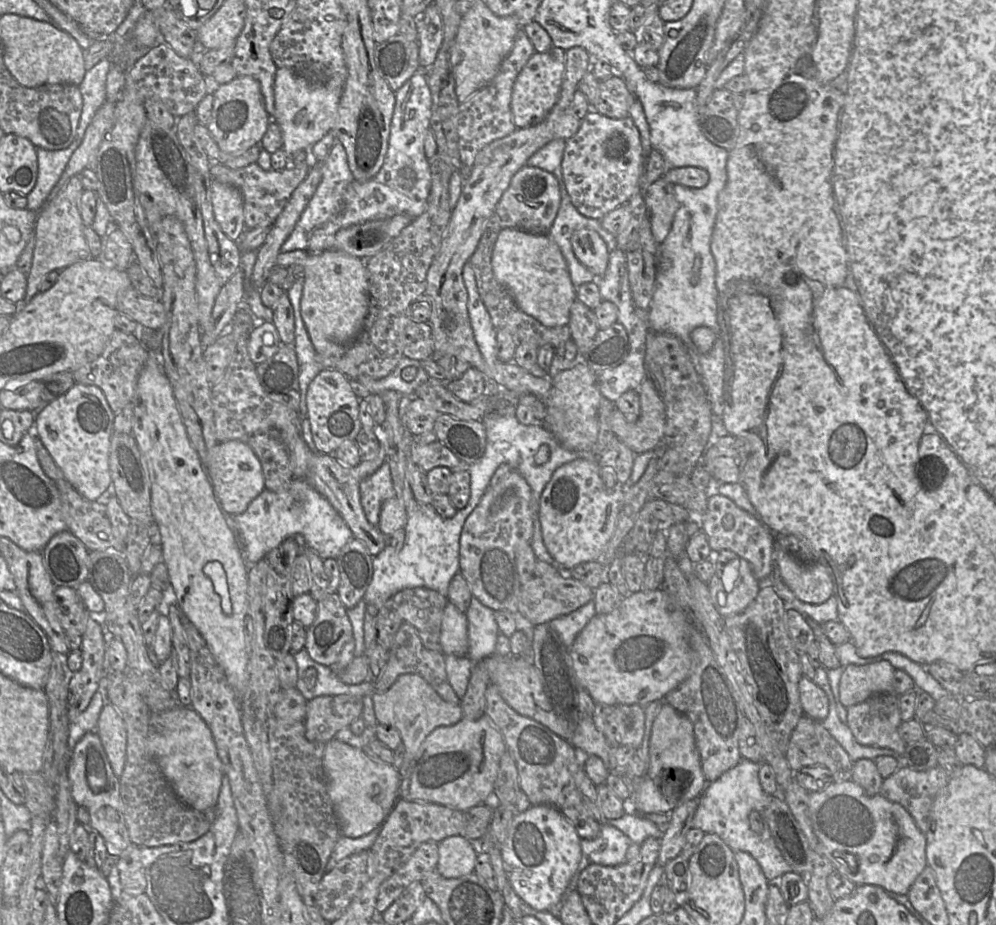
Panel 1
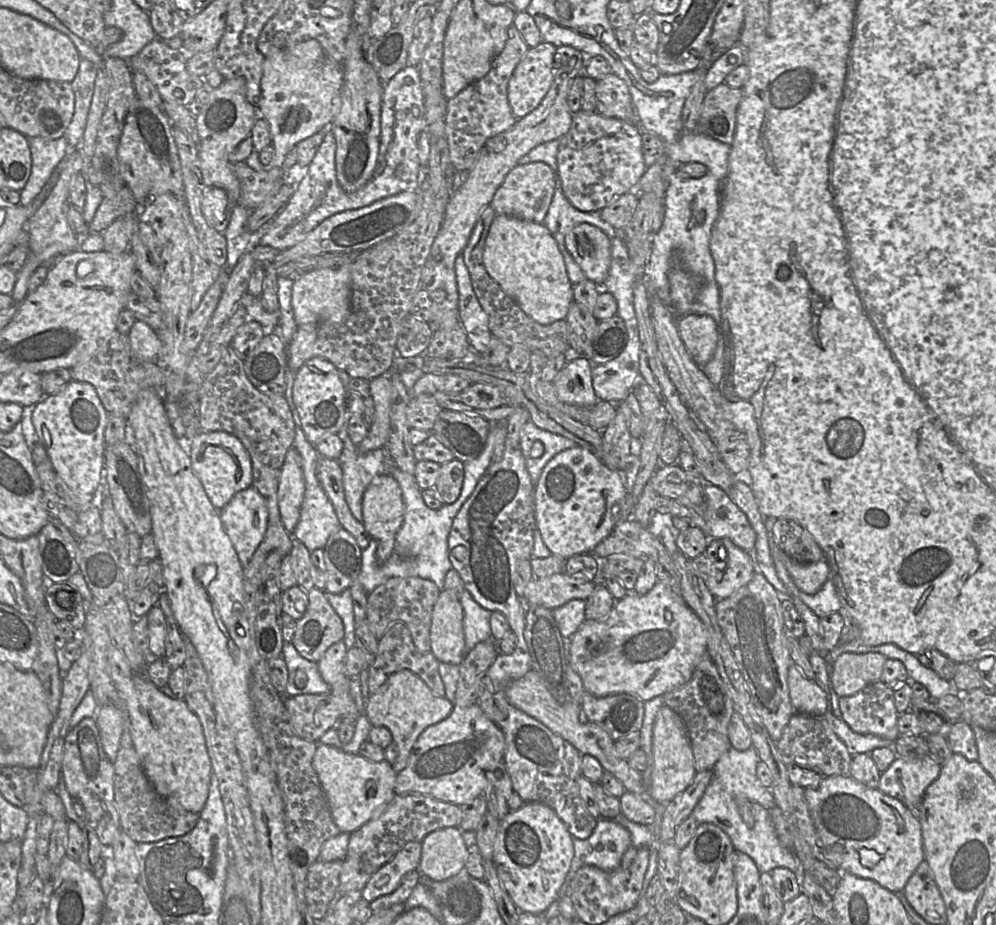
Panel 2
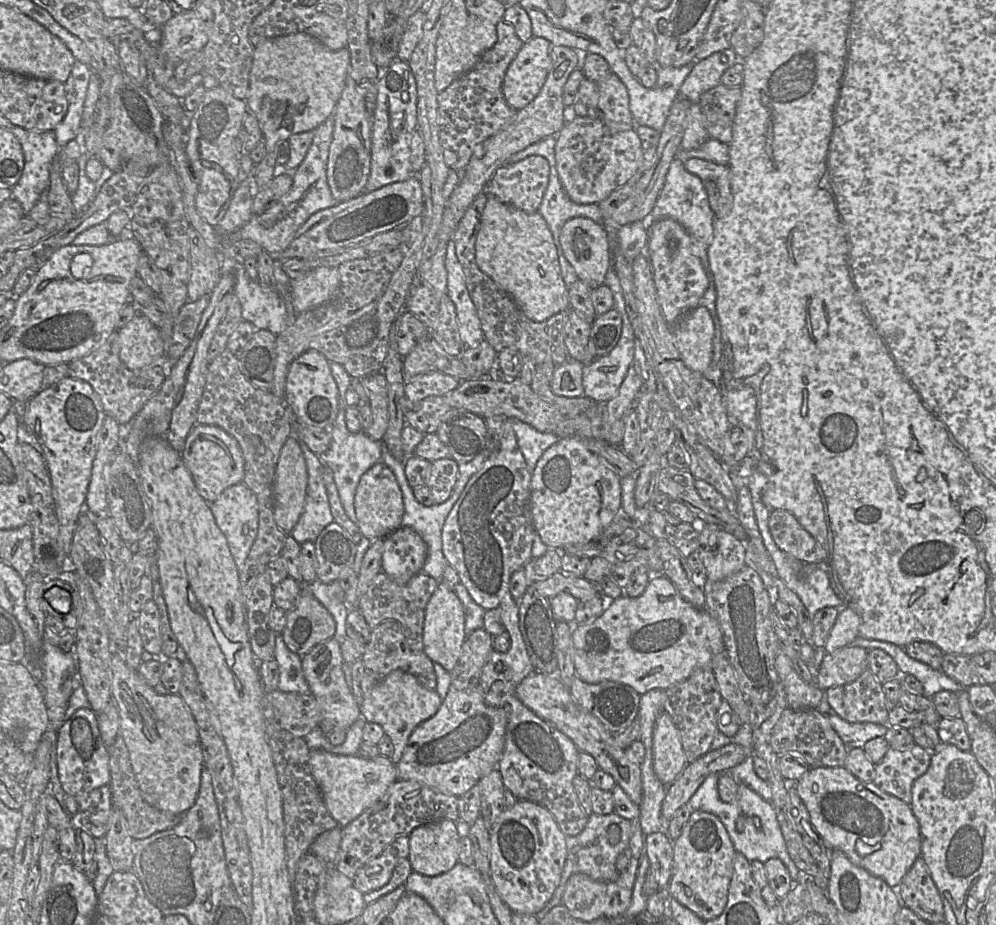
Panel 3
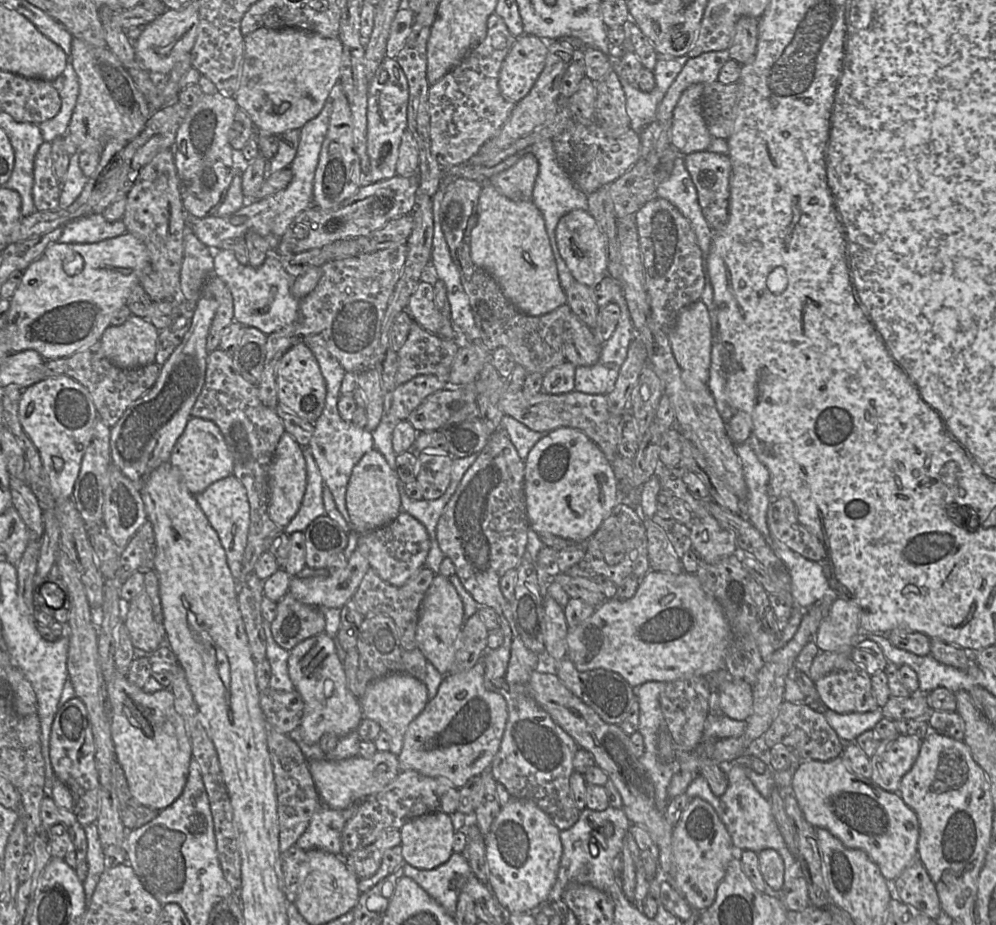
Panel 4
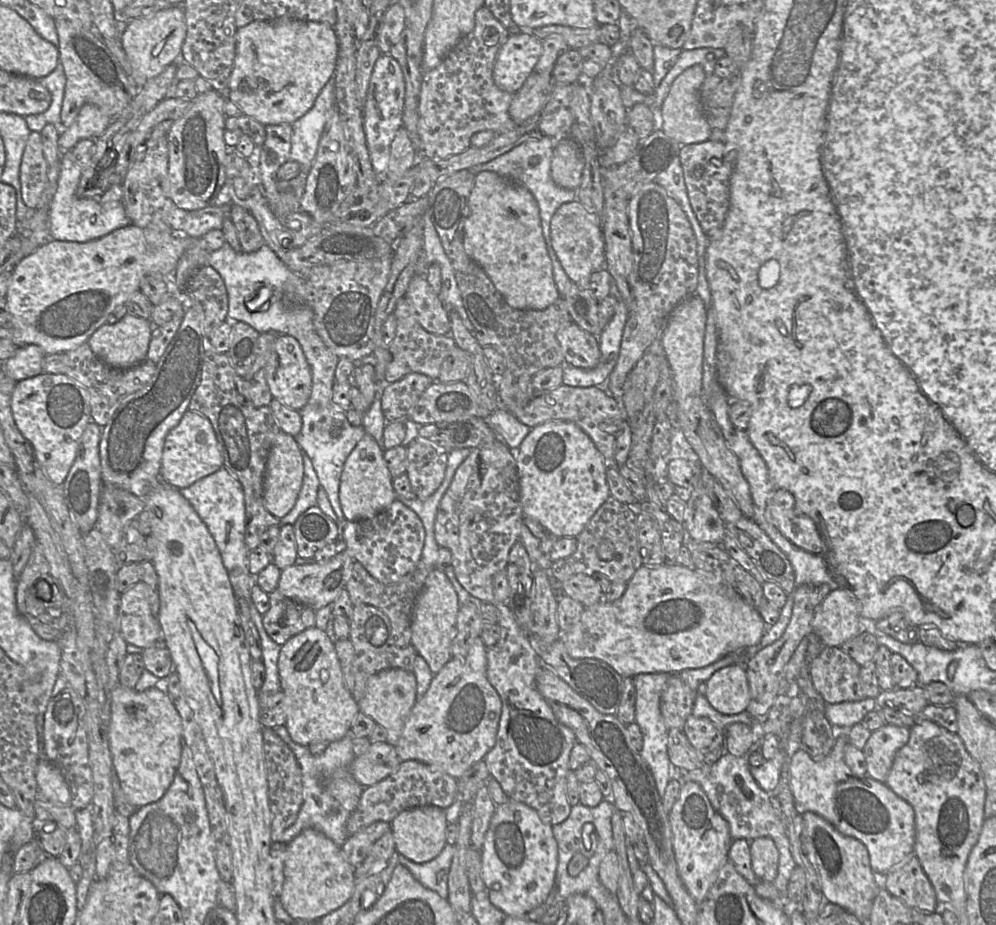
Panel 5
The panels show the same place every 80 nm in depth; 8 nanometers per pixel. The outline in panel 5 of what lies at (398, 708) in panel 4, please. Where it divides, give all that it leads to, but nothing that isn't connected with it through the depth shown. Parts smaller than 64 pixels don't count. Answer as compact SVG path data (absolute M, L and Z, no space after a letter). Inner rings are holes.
M403 669L382 670L366 681L363 697L358 702L359 709L386 730L386 742L394 747L399 741L404 722L417 701L416 690L414 674Z

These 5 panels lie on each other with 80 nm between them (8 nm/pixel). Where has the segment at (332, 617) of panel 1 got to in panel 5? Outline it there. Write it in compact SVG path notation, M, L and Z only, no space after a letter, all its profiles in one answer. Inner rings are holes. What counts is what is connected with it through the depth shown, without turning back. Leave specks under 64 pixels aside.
M275 590L268 594L270 608L262 615L269 637L282 646L291 637L315 627L315 610L297 603Z

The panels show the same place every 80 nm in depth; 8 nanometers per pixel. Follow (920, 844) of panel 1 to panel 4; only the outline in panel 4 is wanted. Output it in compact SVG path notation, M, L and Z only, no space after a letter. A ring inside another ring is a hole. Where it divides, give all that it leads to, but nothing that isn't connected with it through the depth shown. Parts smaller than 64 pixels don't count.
M841 756L826 762L801 760L793 774L791 790L813 827L826 829L847 848L864 851L887 881L894 881L917 858L919 821L916 813L898 793L886 791L870 778L853 773Z

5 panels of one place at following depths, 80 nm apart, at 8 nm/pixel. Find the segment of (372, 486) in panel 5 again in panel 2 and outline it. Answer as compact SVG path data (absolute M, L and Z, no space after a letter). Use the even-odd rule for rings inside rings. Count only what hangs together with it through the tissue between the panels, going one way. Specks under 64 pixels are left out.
M390 473L375 477L362 497L362 524L379 541L395 538L404 519L402 490Z

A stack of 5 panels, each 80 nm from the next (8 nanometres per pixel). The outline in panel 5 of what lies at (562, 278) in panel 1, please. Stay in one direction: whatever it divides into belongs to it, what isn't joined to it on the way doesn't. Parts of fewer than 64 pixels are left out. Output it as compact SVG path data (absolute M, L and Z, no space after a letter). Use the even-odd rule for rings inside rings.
M491 171L475 174L474 186L468 199L463 244L467 255L485 271L510 307L517 310L544 310L560 298L542 232L537 201L522 185Z

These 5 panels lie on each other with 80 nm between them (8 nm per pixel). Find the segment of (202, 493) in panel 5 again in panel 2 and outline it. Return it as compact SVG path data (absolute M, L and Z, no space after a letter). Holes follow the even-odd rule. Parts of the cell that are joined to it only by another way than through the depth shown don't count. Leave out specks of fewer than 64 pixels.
M250 486L237 492L226 506L218 510L241 565L246 568L267 530L268 509L265 499Z

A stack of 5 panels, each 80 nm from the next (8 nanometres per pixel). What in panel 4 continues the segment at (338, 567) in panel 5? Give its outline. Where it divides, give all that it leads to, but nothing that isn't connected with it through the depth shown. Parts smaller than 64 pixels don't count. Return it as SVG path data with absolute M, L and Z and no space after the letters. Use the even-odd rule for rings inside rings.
M355 550L344 568L330 570L328 576L291 576L288 593L304 604L319 608L342 608L353 598L370 568L367 557Z

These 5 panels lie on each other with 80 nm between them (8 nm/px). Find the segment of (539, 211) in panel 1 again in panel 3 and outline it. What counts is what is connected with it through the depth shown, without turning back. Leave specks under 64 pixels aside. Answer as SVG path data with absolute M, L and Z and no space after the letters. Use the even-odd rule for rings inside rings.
M529 156L516 164L504 164L497 169L486 187L486 193L499 201L528 213L538 212L549 182L550 167L541 156Z

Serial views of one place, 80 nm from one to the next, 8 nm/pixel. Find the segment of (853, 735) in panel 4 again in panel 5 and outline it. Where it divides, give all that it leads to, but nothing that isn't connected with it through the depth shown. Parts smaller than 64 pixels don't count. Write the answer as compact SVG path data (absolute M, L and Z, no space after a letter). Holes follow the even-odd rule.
M866 697L860 701L825 704L824 714L832 726L851 728L855 724L861 723L868 712L876 709L876 700Z

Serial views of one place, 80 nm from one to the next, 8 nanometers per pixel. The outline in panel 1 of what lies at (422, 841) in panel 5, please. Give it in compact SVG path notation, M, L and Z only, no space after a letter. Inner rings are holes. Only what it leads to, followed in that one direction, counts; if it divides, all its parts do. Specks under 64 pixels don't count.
M462 835L450 836L438 843L437 871L445 878L459 878L474 872L477 853Z

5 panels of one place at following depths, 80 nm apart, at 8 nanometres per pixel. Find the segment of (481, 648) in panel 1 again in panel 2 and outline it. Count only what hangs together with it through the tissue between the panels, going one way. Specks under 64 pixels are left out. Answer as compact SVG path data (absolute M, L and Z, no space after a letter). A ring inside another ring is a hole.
M466 589L461 594L460 602L464 611L463 629L467 652L476 644L492 638L491 612L481 607Z

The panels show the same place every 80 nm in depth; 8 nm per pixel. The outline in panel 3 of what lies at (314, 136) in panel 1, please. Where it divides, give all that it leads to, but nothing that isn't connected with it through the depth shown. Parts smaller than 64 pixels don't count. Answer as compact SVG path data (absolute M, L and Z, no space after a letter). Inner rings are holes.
M294 33L268 39L254 47L249 89L245 102L249 113L252 113L261 125L267 153L259 163L255 164L249 175L242 172L250 182L250 193L253 198L274 177L273 170L277 165L277 144L279 142L287 141L294 134L315 130L331 115L333 115L334 122L334 111L346 85L349 64L350 55L347 47L337 51L330 50L307 33Z

